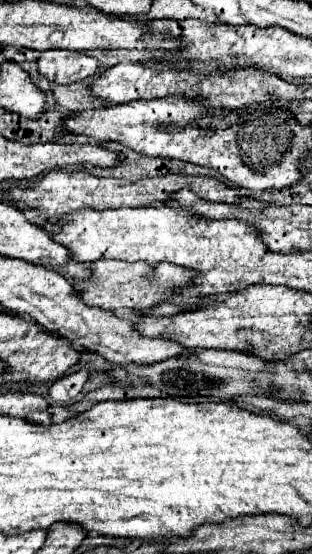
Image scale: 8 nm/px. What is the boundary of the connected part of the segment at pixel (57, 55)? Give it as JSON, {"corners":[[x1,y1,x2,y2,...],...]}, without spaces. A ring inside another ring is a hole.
{"corners":[[46,50,38,58,38,72,56,84,82,82,84,78,92,76,96,68,98,60,82,52]]}

